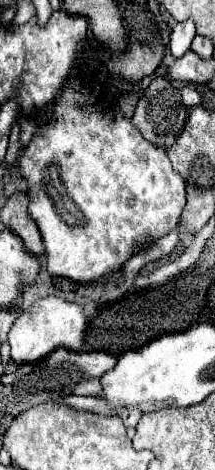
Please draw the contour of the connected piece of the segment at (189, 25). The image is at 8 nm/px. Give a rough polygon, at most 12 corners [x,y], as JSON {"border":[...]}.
{"border":[[191,19],[177,23],[171,31],[171,53],[181,57],[195,37]]}

